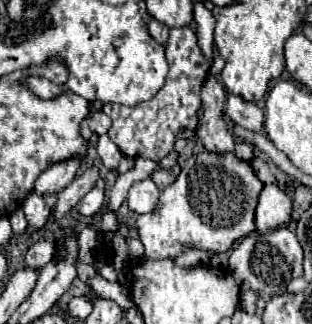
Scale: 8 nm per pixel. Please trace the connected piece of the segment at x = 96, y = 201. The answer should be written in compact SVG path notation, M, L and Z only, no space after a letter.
M92 188L78 204L76 204L76 210L82 214L82 216L94 216L102 210L104 206L104 192L100 188Z

